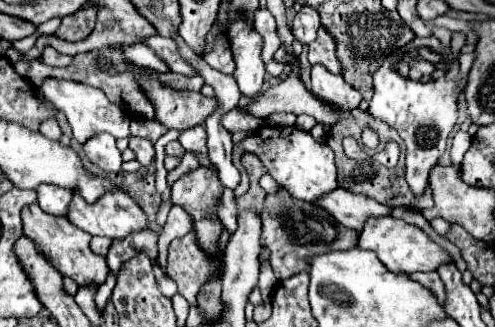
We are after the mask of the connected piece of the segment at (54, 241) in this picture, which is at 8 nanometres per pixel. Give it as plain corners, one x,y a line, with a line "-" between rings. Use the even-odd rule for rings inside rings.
38,204
26,206
22,210
24,220
24,234
36,244
38,252
62,274
72,278
78,286
100,286
106,282
106,276
110,272
106,258
94,254
90,250
90,234
84,230
78,230
74,224
68,222
68,218
50,218
50,214
42,212

